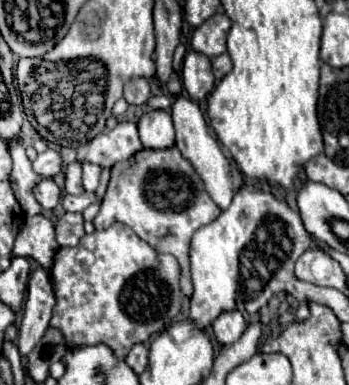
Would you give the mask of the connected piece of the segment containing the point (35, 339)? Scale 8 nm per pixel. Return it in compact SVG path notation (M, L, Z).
M39 267L31 271L29 283L27 283L25 313L19 329L19 353L21 353L23 369L27 367L27 353L39 343L39 339L49 327L53 305L55 305L55 293L53 293L49 273L47 269Z

